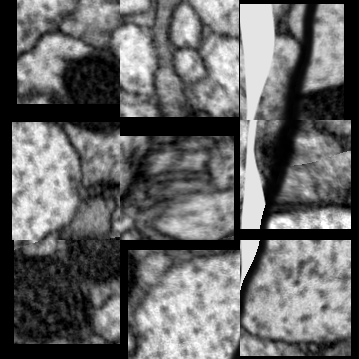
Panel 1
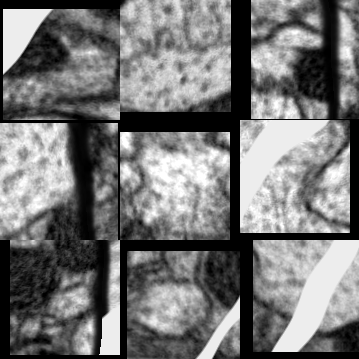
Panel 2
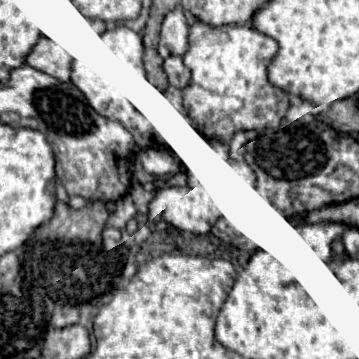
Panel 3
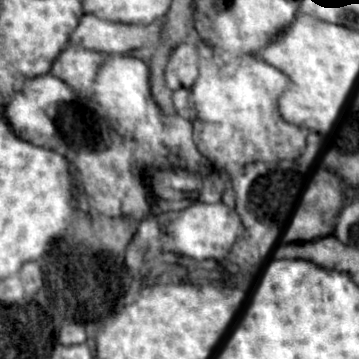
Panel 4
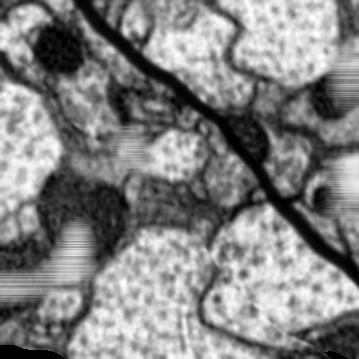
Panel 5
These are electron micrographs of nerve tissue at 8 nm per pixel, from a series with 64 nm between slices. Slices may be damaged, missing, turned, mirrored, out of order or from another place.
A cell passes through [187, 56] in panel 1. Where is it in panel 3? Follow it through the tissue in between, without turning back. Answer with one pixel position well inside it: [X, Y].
[178, 76]

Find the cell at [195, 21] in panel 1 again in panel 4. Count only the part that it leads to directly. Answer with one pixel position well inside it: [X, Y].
[183, 72]

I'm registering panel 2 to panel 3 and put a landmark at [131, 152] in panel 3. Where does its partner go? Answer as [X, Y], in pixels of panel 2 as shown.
[352, 109]

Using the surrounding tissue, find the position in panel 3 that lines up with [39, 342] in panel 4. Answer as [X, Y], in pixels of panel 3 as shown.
[31, 323]

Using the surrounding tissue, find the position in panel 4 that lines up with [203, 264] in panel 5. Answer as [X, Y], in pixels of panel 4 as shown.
[219, 322]

